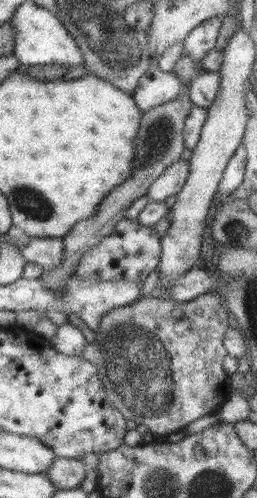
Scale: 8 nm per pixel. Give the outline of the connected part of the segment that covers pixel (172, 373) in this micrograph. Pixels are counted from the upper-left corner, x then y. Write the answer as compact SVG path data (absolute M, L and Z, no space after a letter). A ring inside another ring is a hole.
M209 292L195 299L178 302L169 297L150 295L101 316L93 344L85 343L81 358L98 368L97 375L106 400L127 420L144 425L151 433L165 435L185 429L188 423L215 413L227 400L229 377L222 369L226 355L223 334L232 324L222 305L221 293Z

